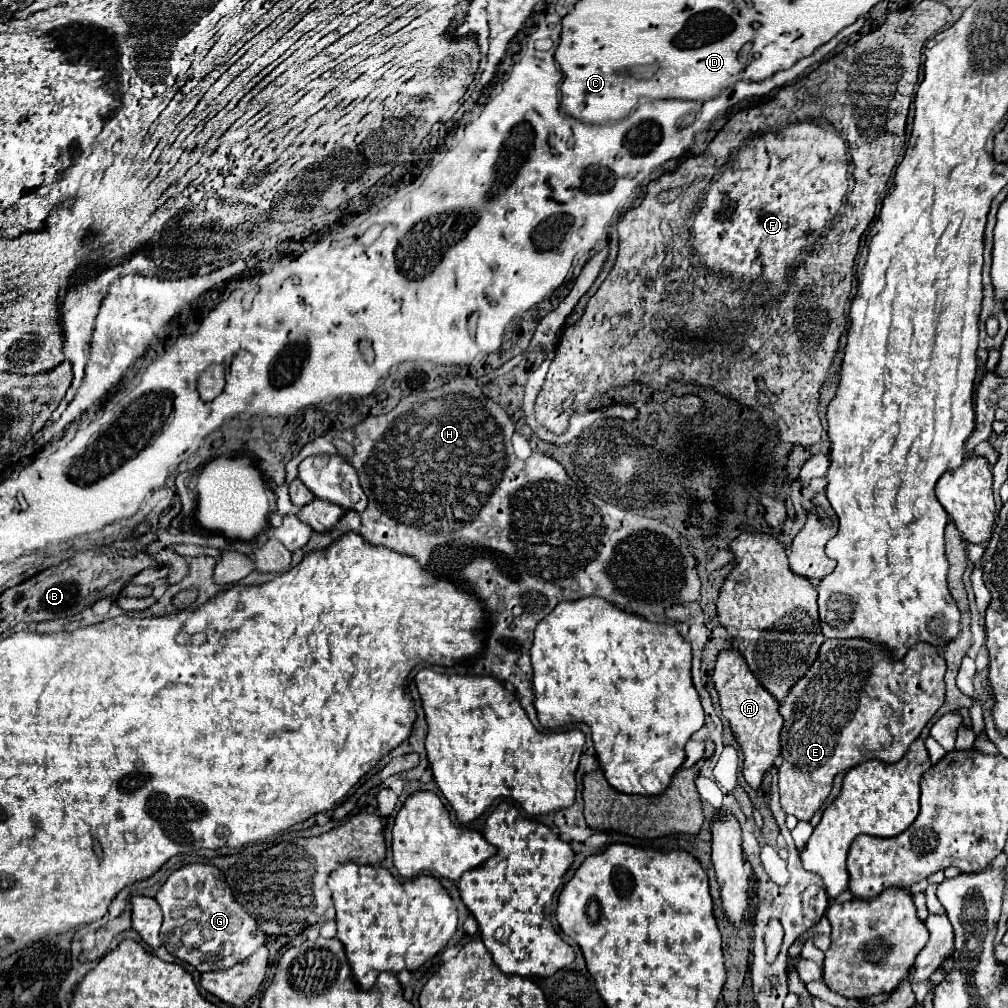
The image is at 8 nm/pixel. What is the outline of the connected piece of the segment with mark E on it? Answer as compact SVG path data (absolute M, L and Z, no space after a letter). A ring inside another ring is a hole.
M864 638L826 640L820 646L814 664L792 686L792 690L780 704L780 714L784 718L780 738L782 766L778 770L782 810L796 816L798 820L810 820L828 798L832 790L832 780L838 772L874 758L884 762L898 762L906 754L908 746L920 736L920 730L942 706L944 674L946 660L928 642L914 644L904 658L896 660L884 644L868 642Z

